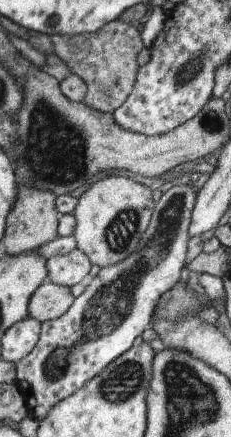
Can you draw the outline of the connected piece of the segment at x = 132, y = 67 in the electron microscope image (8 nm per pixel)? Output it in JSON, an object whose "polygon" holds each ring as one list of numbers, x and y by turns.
{"polygon":[[121,17,103,25,100,30,75,35,53,34,53,58,59,58,77,75,88,88,83,102,95,110,112,113,125,102,136,81,139,70,137,54,144,47,139,31]]}

